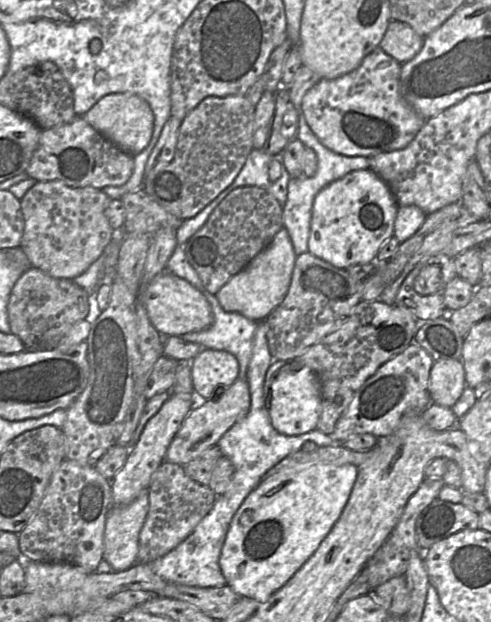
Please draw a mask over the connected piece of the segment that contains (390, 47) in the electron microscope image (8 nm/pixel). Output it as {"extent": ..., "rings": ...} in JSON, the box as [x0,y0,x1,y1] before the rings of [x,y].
{"extent":[379,20,424,64],"rings":[[[391,20],[379,48],[400,64],[413,59],[422,49],[424,37],[408,24]]]}

